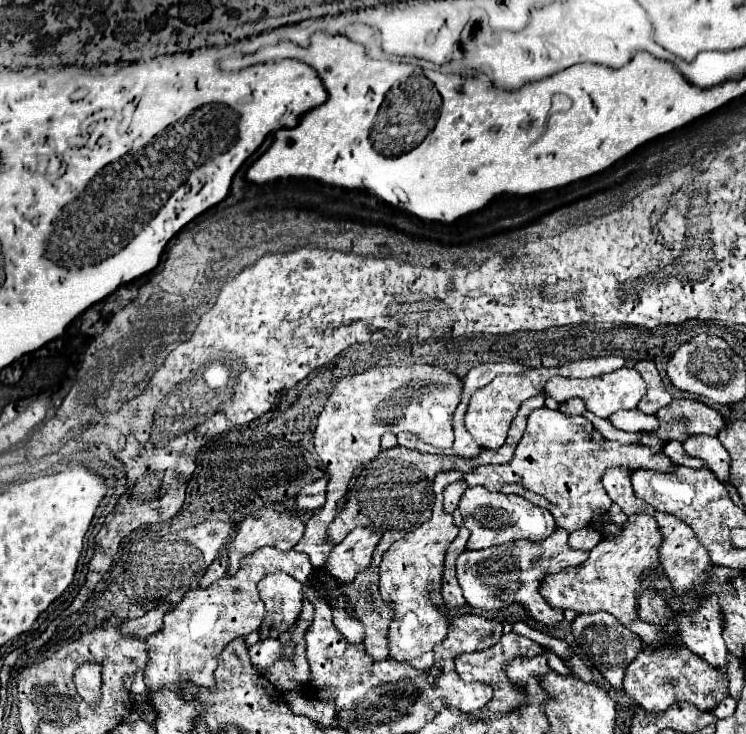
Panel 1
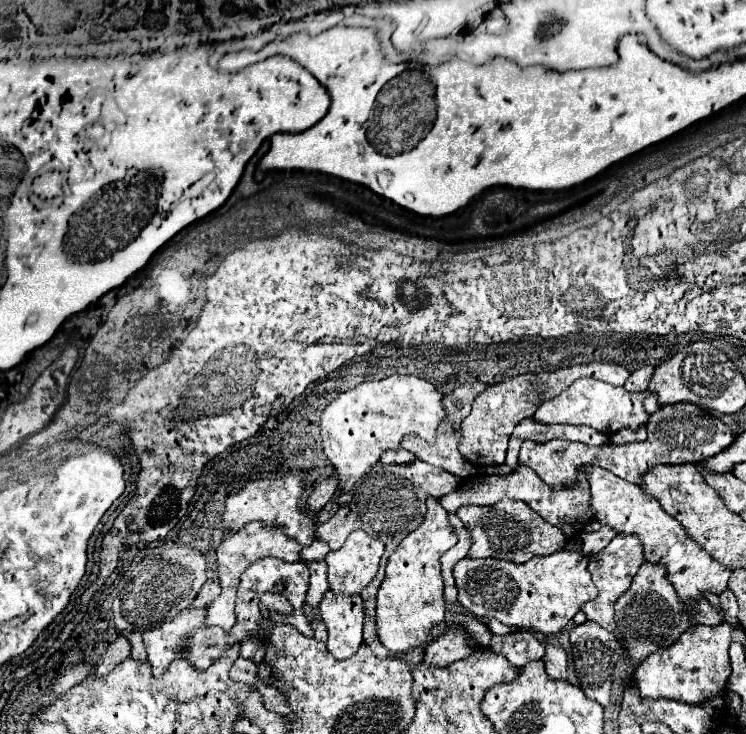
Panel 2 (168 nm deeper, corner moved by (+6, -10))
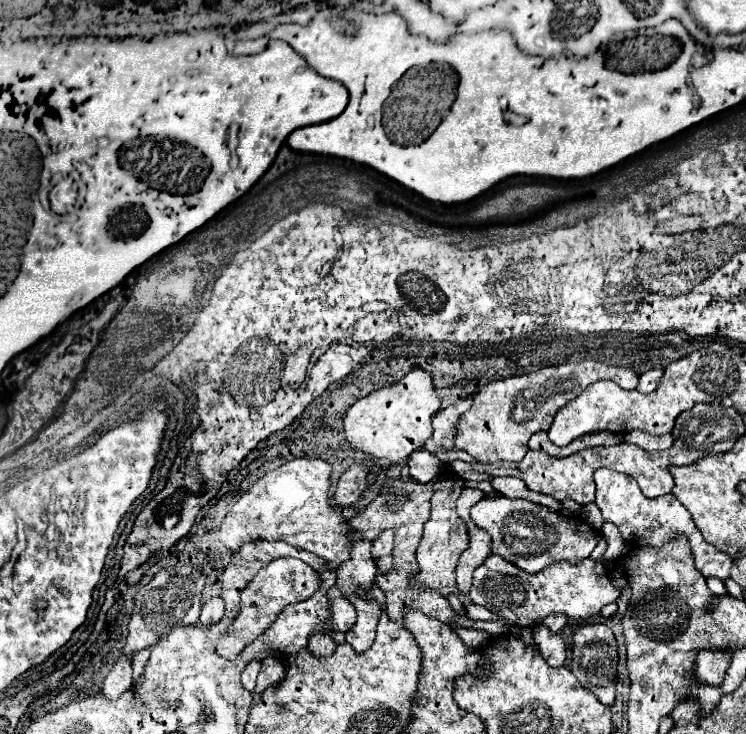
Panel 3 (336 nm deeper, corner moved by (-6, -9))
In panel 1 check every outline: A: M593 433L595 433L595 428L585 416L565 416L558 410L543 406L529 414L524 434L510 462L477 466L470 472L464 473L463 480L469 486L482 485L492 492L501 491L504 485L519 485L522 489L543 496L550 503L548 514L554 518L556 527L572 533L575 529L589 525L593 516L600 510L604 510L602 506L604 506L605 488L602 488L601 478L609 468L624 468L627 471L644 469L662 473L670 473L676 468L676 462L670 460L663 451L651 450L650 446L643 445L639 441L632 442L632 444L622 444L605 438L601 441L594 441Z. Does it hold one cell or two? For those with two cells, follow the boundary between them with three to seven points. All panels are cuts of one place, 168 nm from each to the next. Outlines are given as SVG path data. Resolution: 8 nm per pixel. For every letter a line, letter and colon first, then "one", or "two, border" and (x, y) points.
A: one

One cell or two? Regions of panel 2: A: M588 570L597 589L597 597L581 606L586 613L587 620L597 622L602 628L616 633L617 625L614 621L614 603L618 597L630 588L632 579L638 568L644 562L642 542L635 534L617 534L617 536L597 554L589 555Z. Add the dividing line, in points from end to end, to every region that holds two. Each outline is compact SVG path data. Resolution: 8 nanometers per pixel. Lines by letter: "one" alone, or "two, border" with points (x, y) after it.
A: one

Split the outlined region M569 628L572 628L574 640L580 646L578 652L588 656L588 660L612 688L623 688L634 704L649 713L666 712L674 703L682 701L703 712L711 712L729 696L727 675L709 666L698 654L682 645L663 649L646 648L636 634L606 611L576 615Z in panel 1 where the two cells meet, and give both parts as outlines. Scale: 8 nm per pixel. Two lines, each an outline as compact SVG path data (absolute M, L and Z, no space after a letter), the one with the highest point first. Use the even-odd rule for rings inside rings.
M606 611L595 612L590 615L576 615L569 628L572 628L574 640L580 646L578 652L588 656L594 668L611 684L612 688L623 688L625 670L634 658L646 649L645 643L636 634L627 630L613 614Z
M685 646L663 649L644 649L625 670L623 680L624 692L649 713L666 712L678 702L688 702L703 712L711 712L729 696L727 675L721 670L709 666Z

